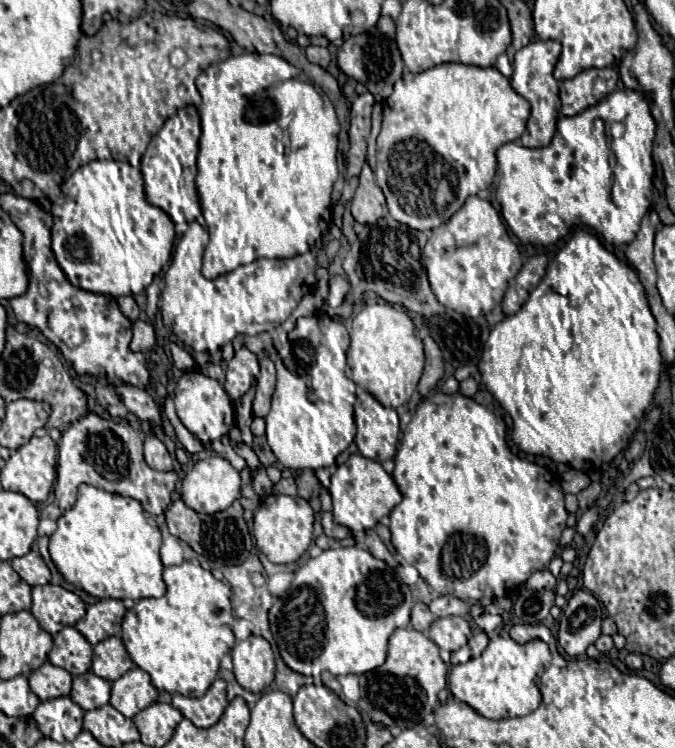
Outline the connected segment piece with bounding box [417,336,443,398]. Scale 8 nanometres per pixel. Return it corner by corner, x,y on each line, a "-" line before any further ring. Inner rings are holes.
427,336
425,338
425,372
417,386
417,394
419,394
417,398
425,398
441,380
441,376
443,376
443,358
441,358
439,346
431,340
431,336

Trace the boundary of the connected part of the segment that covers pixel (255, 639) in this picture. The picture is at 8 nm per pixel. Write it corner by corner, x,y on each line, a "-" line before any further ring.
251,636
241,640
231,650
233,674
245,690
259,694
273,682
275,658
269,642
263,636

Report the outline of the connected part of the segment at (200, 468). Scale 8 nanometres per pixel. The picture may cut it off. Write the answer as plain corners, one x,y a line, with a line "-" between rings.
219,456
199,460
183,478
181,498
195,512
215,514
239,496
239,472

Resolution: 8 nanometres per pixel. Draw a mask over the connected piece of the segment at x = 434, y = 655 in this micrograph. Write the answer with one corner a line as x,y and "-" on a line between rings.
399,628
389,638
389,650
387,650
385,664
359,676
359,684
361,684
361,702
359,702
359,706
367,710
371,722
377,724
377,726
383,726
383,728
397,726
401,730
413,728
413,726
421,724
425,716
433,714
433,710
439,702
437,694
445,688
445,676
447,676
447,666
439,656
439,648
425,634
415,632
413,628

